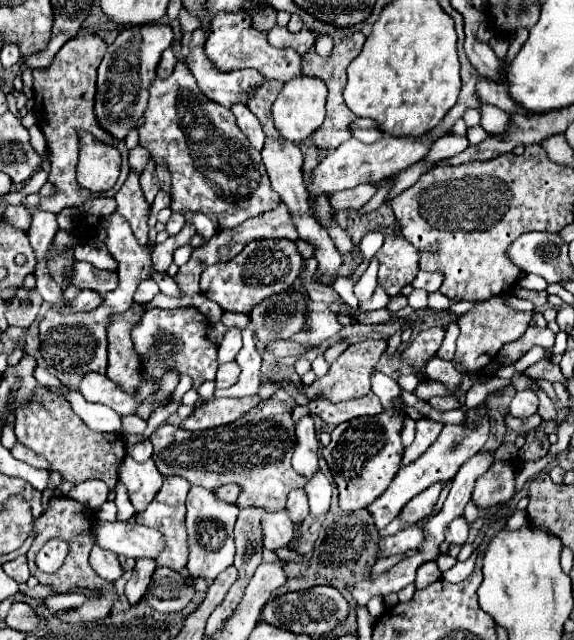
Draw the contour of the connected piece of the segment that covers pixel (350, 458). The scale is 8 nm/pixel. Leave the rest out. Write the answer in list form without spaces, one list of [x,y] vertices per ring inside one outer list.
[[[385,409],[383,413],[373,417],[341,423],[331,431],[331,443],[323,449],[323,457],[329,463],[333,479],[339,487],[339,507],[343,511],[357,511],[369,507],[377,497],[385,493],[385,489],[397,475],[403,459],[403,423],[405,415],[401,411]]]

